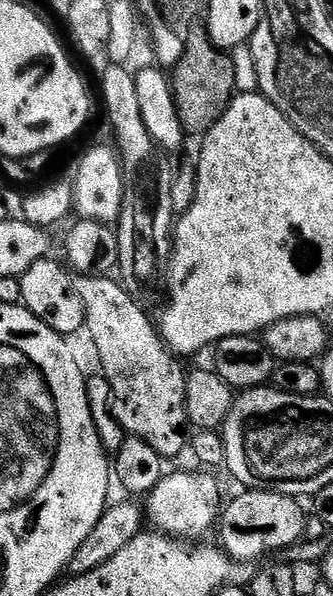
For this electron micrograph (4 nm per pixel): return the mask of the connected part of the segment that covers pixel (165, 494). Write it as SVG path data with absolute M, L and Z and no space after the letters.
M185 470L179 471L178 474L166 473L147 496L148 521L150 518L160 533L182 540L201 540L212 526L214 529L218 525L219 515L223 509L221 486L213 479L216 477L212 473L197 473L201 474L188 474Z

